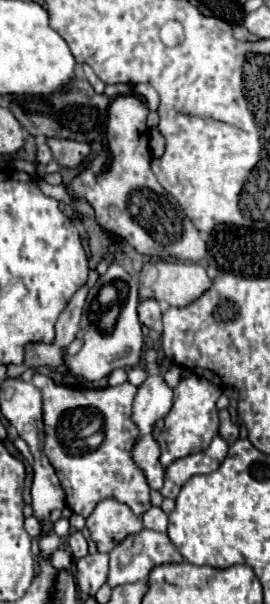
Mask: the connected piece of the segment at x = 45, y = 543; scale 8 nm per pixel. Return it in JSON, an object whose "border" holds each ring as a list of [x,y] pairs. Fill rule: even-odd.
{"border":[[[50,528],[48,532],[44,532],[44,534],[40,536],[42,556],[50,556],[58,546],[60,546],[60,536],[54,532],[54,528]]]}

